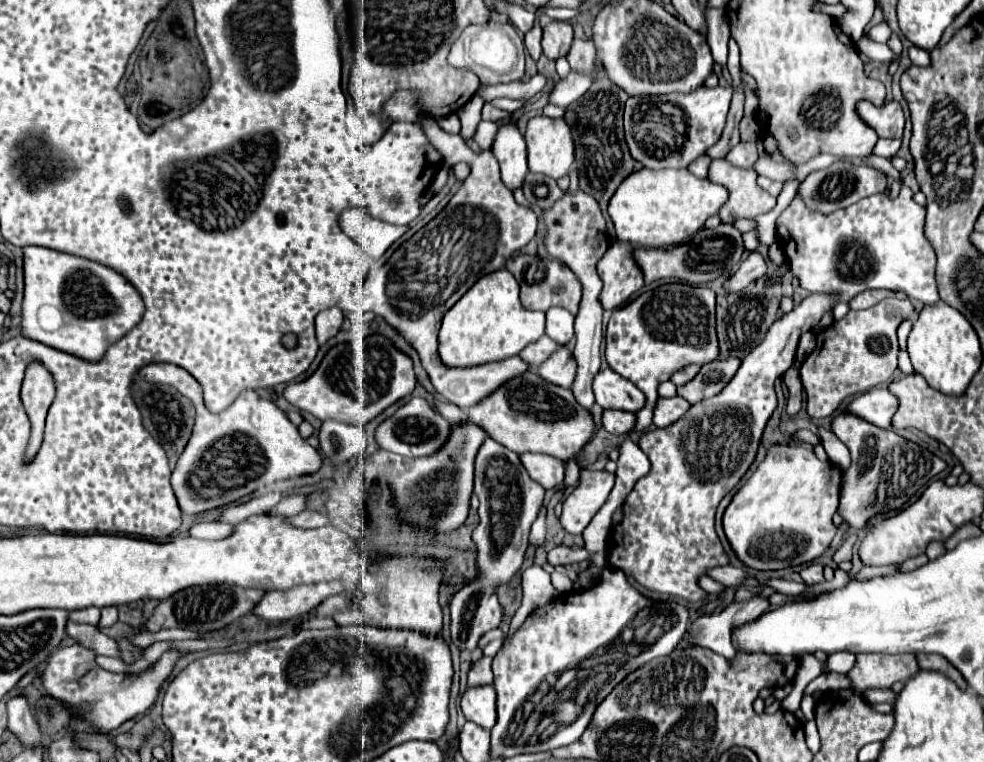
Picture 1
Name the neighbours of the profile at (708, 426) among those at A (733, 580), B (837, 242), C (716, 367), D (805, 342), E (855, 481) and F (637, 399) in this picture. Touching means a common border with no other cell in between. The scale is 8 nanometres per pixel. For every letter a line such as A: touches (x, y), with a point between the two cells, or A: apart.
A: touches (717, 566)
B: touches (825, 293)
C: touches (722, 388)
D: touches (797, 343)
E: apart
F: apart

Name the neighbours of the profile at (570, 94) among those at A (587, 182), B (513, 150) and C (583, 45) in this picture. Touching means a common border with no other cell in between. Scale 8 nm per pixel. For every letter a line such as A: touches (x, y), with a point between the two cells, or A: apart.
A: touches (583, 94)
B: apart
C: touches (581, 72)

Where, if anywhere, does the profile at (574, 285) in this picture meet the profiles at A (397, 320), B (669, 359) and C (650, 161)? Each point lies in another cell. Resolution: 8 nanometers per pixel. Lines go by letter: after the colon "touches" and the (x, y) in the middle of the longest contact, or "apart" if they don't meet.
A: touches (511, 257)
B: apart
C: apart

